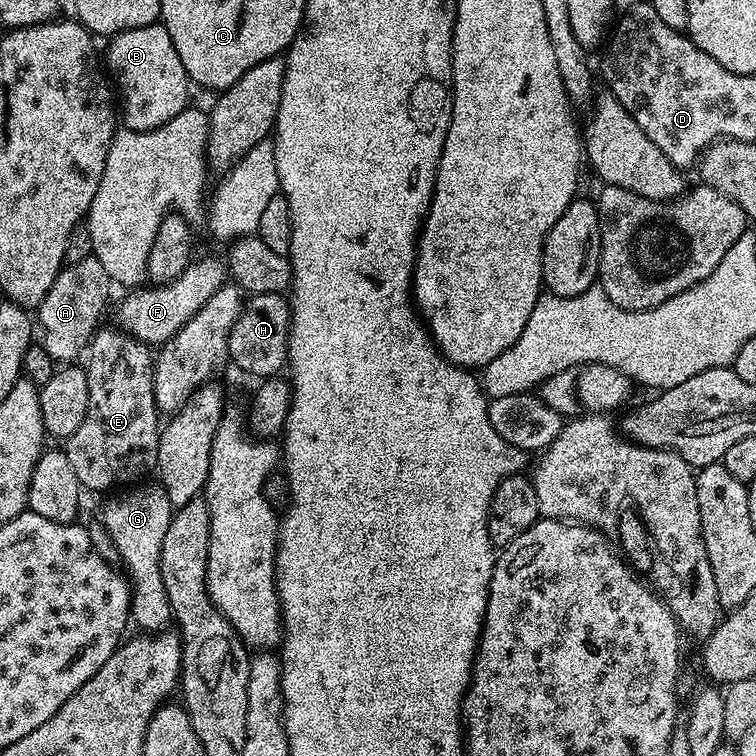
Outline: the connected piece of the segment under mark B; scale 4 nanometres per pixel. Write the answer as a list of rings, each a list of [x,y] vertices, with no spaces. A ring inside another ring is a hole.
[[[157,22],[148,24],[146,27],[118,32],[109,39],[107,44],[109,44],[108,52],[104,54],[104,58],[118,93],[119,105],[120,102],[122,104],[120,105],[120,120],[123,127],[135,132],[154,130],[176,117],[189,105],[187,90],[190,89],[190,81],[163,23]]]

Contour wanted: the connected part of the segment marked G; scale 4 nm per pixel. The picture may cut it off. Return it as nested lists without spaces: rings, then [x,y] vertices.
[[[156,482],[144,485],[136,484],[115,493],[118,495],[107,502],[100,518],[115,544],[117,557],[120,556],[127,570],[132,589],[131,619],[142,627],[139,629],[157,632],[163,631],[172,618],[169,598],[162,583],[160,560],[162,541],[166,538],[174,509],[164,487]]]

